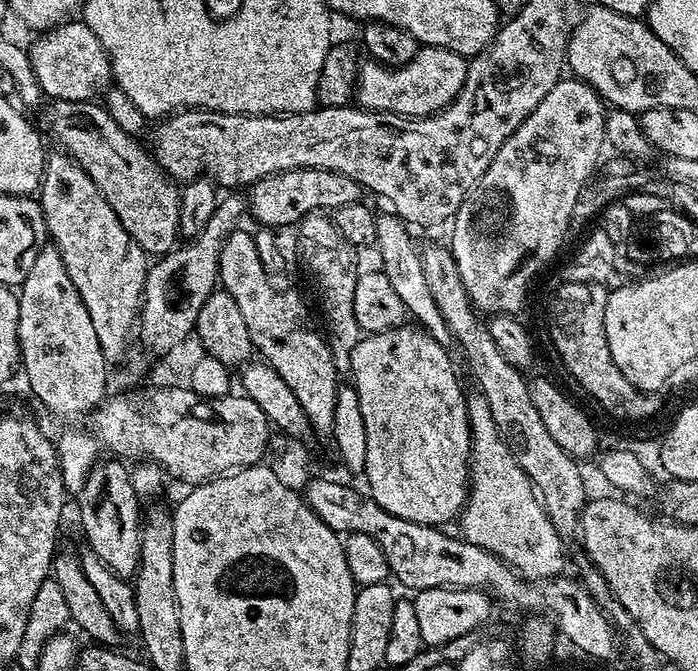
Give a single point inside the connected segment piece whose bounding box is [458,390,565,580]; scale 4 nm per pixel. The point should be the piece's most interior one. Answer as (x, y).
(503, 513)

